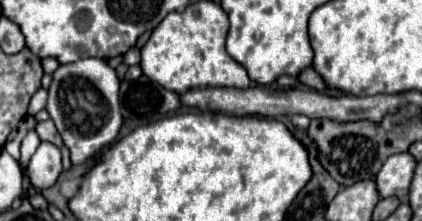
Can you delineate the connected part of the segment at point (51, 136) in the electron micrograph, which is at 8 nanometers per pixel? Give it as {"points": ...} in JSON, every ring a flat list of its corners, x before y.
{"points":[[52,120,38,122,38,124,36,124,36,132,38,132,40,140,52,142,52,144,56,144,58,148,62,148,62,146,64,146,64,144,62,144,62,138,60,138,60,134,58,134,58,130,56,130,56,126,54,126,54,122,52,122]]}

